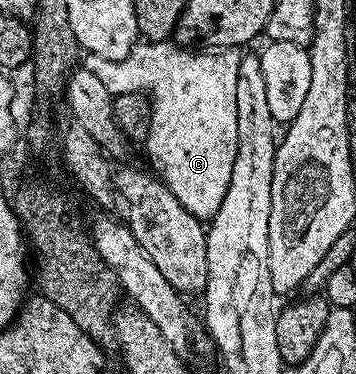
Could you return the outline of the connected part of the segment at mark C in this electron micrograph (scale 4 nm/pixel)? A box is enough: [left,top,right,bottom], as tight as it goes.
[84,39,239,220]

